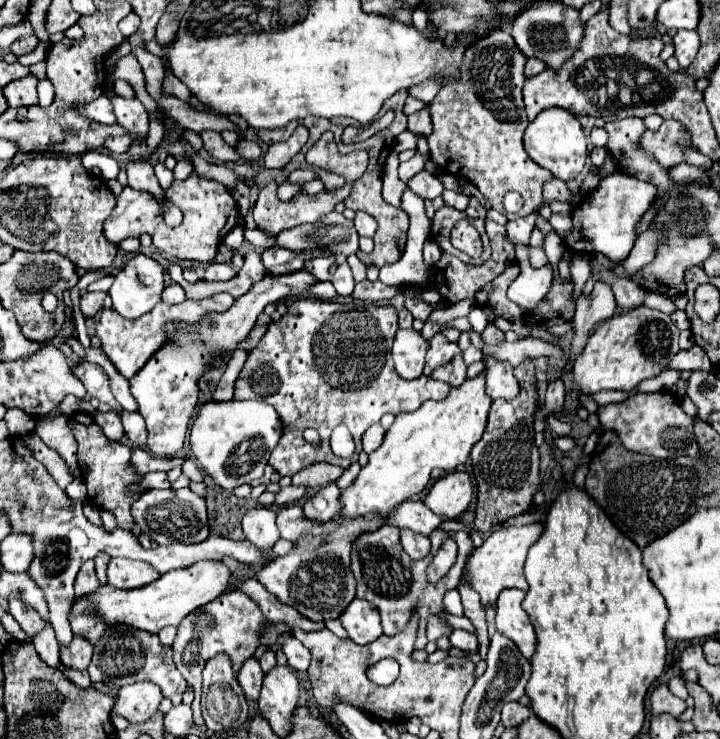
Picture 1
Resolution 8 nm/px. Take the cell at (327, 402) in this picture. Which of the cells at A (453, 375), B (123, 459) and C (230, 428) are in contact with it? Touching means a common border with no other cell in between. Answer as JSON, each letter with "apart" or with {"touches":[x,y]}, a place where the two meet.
{"A":{"touches":[441,380]},"B":"apart","C":{"touches":[277,414]}}

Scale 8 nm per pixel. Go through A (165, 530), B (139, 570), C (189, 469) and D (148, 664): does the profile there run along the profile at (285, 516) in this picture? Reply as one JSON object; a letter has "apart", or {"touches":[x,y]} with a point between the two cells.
{"A":"apart","B":"apart","C":"apart","D":"apart"}

